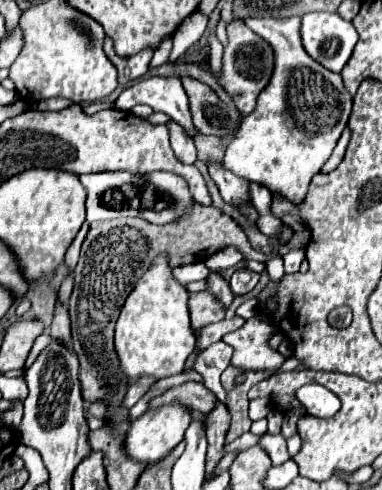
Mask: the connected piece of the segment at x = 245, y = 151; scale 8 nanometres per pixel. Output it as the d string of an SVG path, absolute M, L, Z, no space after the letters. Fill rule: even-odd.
M292 16L290 22L270 22L270 18L248 18L244 20L252 32L260 38L268 40L274 50L274 72L268 86L260 92L256 108L252 114L246 114L240 122L240 130L234 134L230 144L226 146L226 154L222 158L224 170L232 174L266 184L270 192L280 192L284 198L300 202L306 196L308 184L316 172L330 158L352 110L352 98L340 84L340 74L324 70L314 58L310 58L300 42L300 18Z

